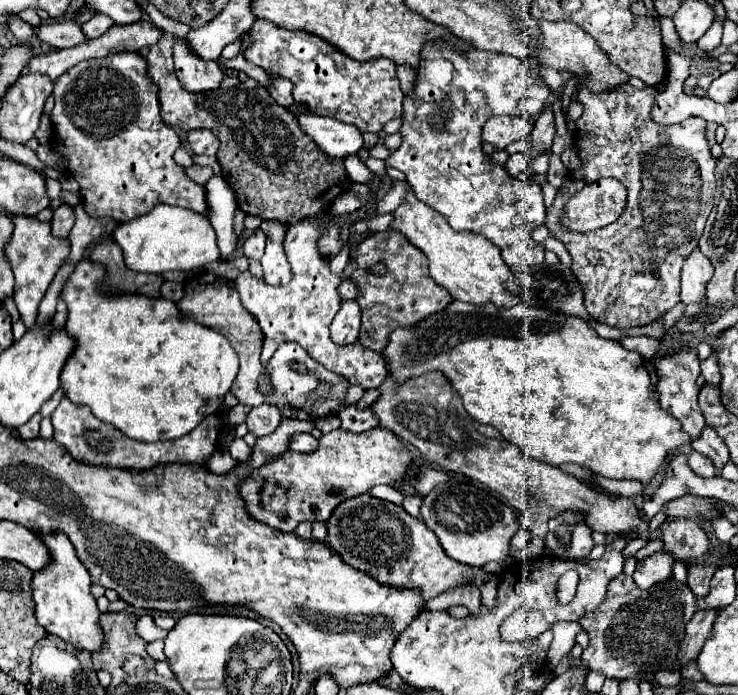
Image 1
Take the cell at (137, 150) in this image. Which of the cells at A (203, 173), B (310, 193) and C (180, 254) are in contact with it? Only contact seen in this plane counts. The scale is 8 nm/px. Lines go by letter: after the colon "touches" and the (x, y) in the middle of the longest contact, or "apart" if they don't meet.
A: touches (191, 179)
B: touches (158, 93)
C: touches (165, 204)

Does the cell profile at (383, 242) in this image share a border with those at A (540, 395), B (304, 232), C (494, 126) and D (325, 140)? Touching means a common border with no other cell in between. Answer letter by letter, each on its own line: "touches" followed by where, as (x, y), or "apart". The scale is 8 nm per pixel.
A: touches (413, 324)
B: touches (369, 348)
C: apart
D: apart

